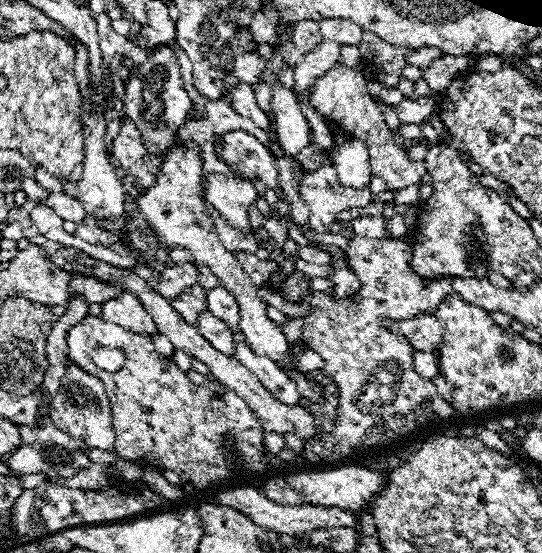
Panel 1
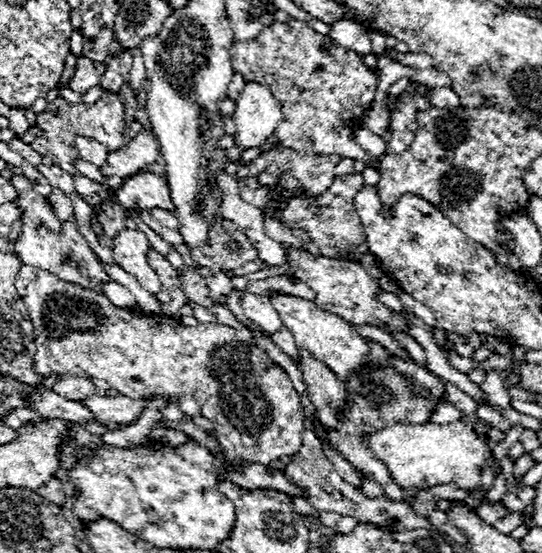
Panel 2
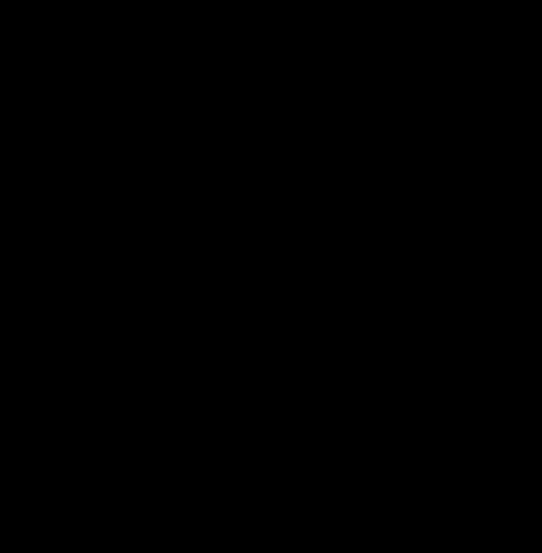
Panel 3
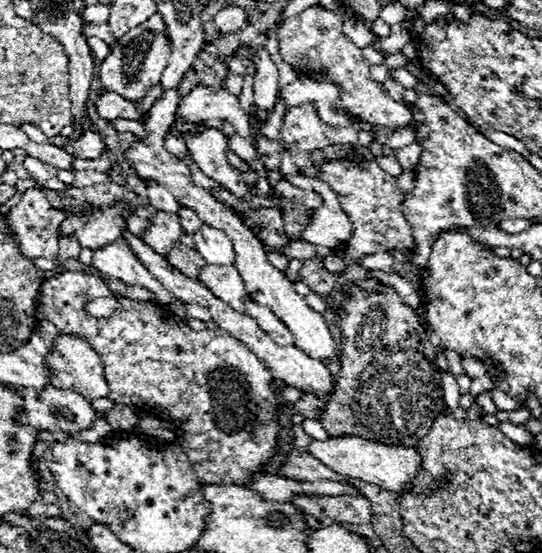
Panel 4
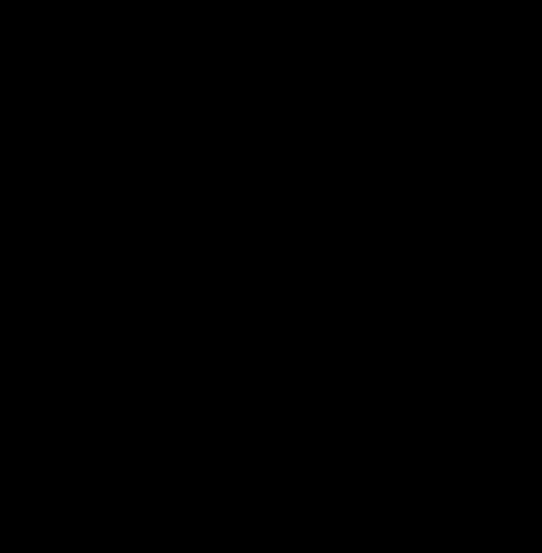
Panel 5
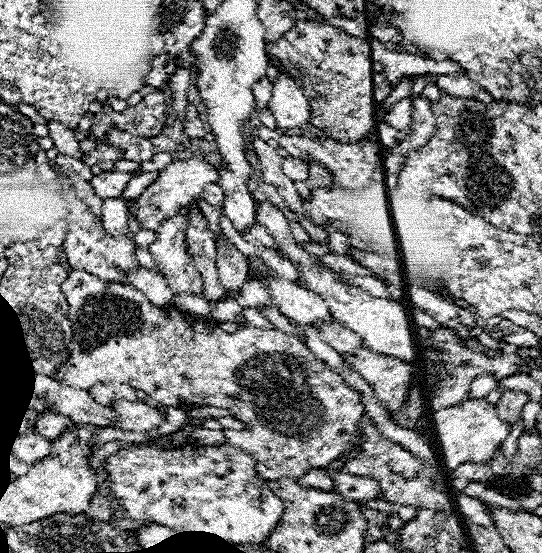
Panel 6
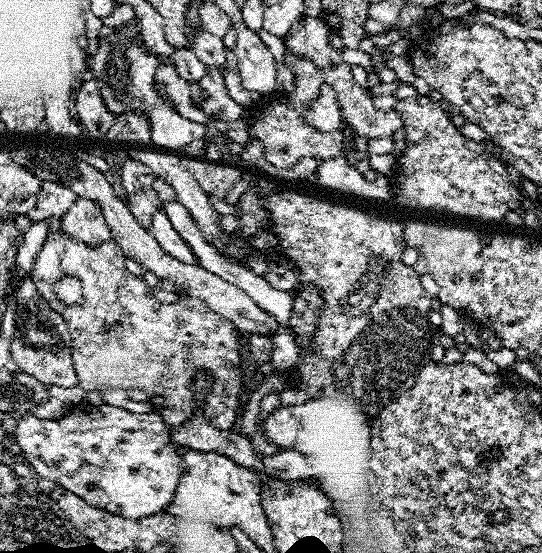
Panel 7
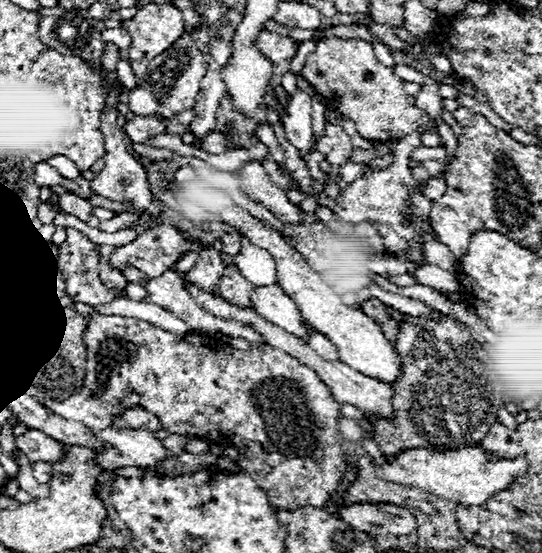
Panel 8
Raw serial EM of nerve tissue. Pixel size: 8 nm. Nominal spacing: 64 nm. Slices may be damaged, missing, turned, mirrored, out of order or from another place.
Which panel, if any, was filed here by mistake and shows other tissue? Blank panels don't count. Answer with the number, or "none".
none

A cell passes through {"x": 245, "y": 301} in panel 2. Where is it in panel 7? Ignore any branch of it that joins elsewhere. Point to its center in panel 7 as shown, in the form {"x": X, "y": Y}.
{"x": 167, "y": 238}

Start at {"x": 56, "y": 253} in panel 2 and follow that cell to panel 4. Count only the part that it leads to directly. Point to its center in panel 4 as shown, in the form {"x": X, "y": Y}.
{"x": 34, "y": 221}

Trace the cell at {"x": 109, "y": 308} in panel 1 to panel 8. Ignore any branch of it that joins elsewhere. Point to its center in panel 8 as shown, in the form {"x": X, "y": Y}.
{"x": 168, "y": 291}

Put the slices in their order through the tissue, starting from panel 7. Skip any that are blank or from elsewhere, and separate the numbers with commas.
7, 1, 4, 8, 6, 2

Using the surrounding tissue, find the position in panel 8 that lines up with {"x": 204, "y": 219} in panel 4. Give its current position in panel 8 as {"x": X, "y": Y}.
{"x": 246, "y": 243}

